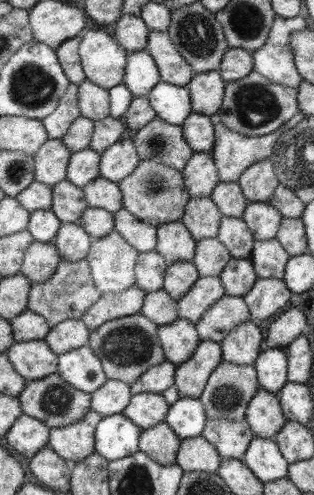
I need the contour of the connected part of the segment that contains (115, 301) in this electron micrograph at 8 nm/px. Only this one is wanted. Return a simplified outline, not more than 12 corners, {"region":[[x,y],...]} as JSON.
{"region":[[135,285],[107,293],[81,317],[91,330],[140,313],[146,292]]}

